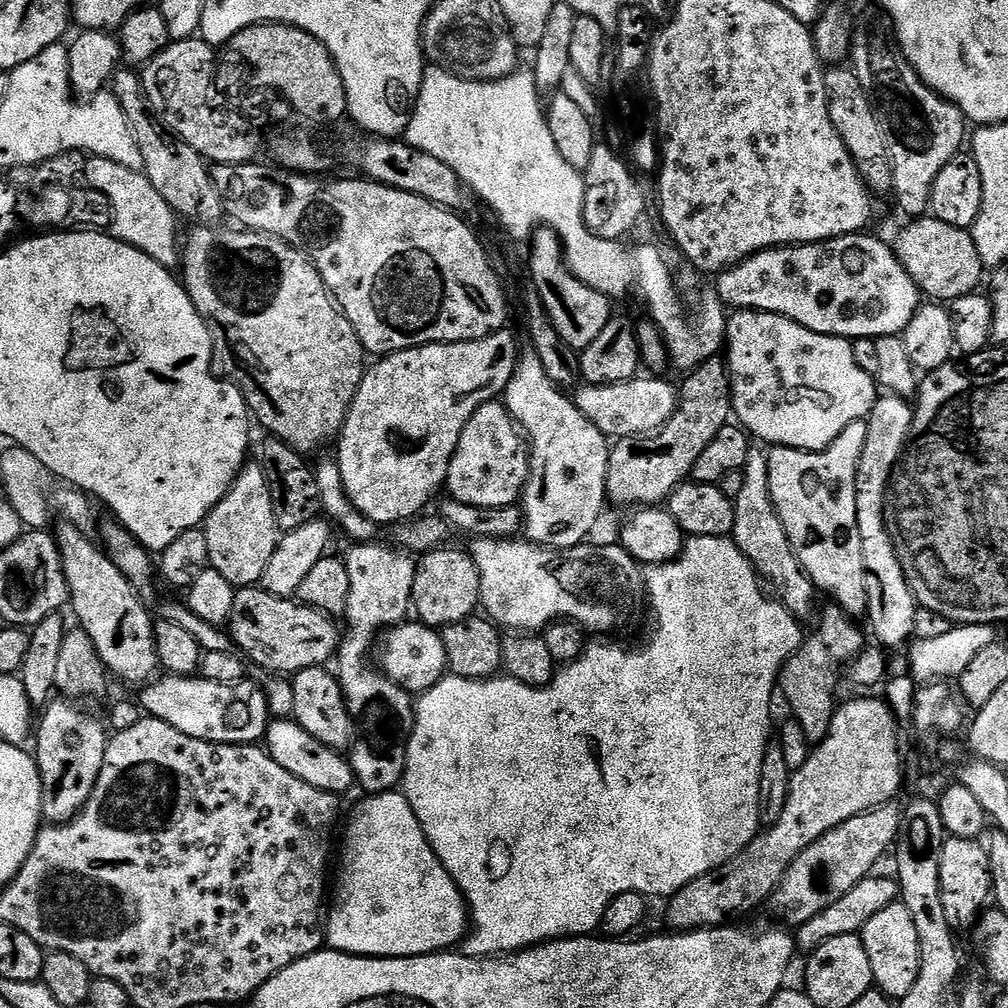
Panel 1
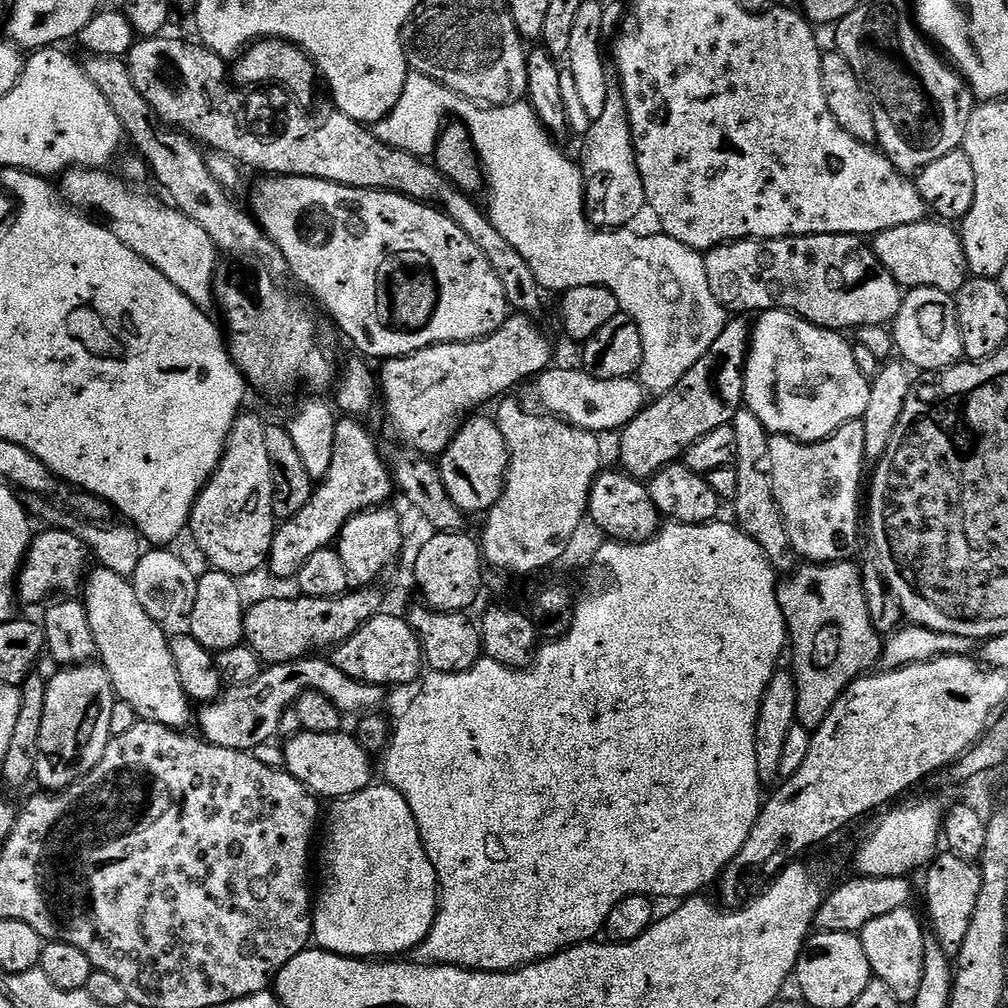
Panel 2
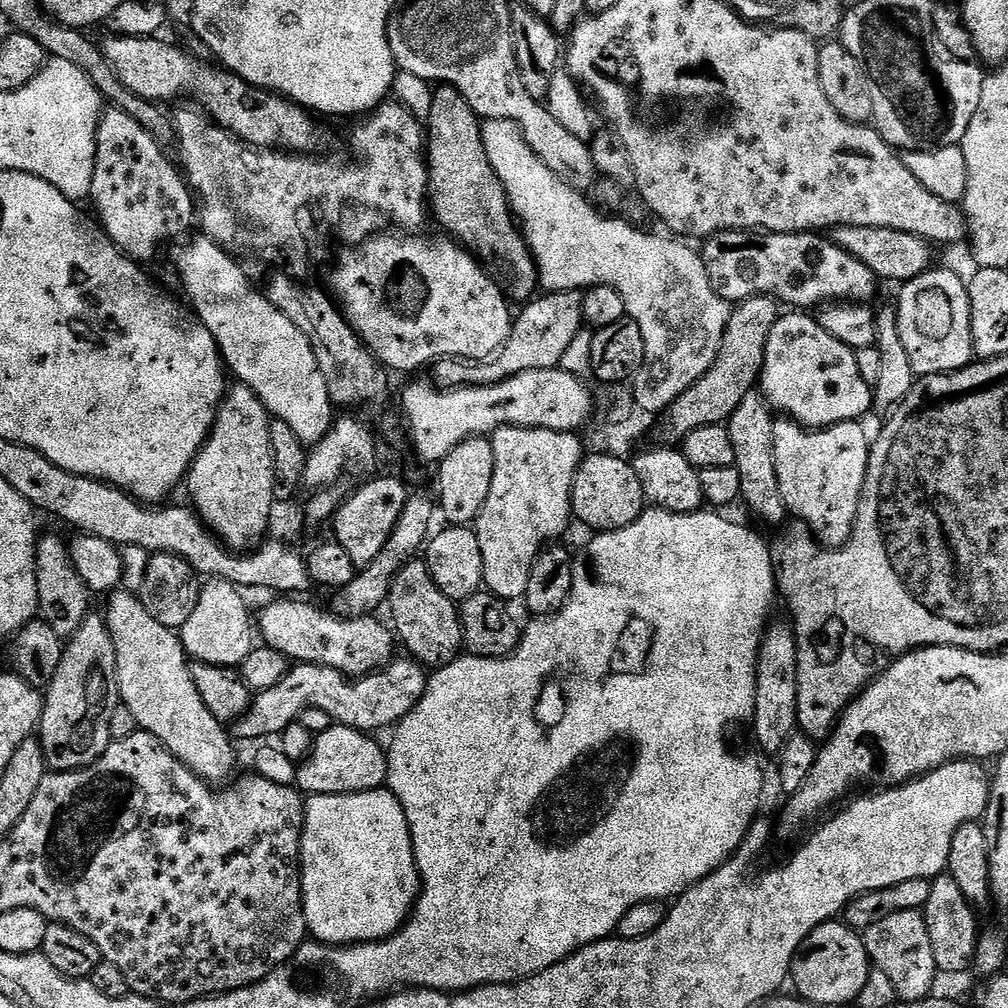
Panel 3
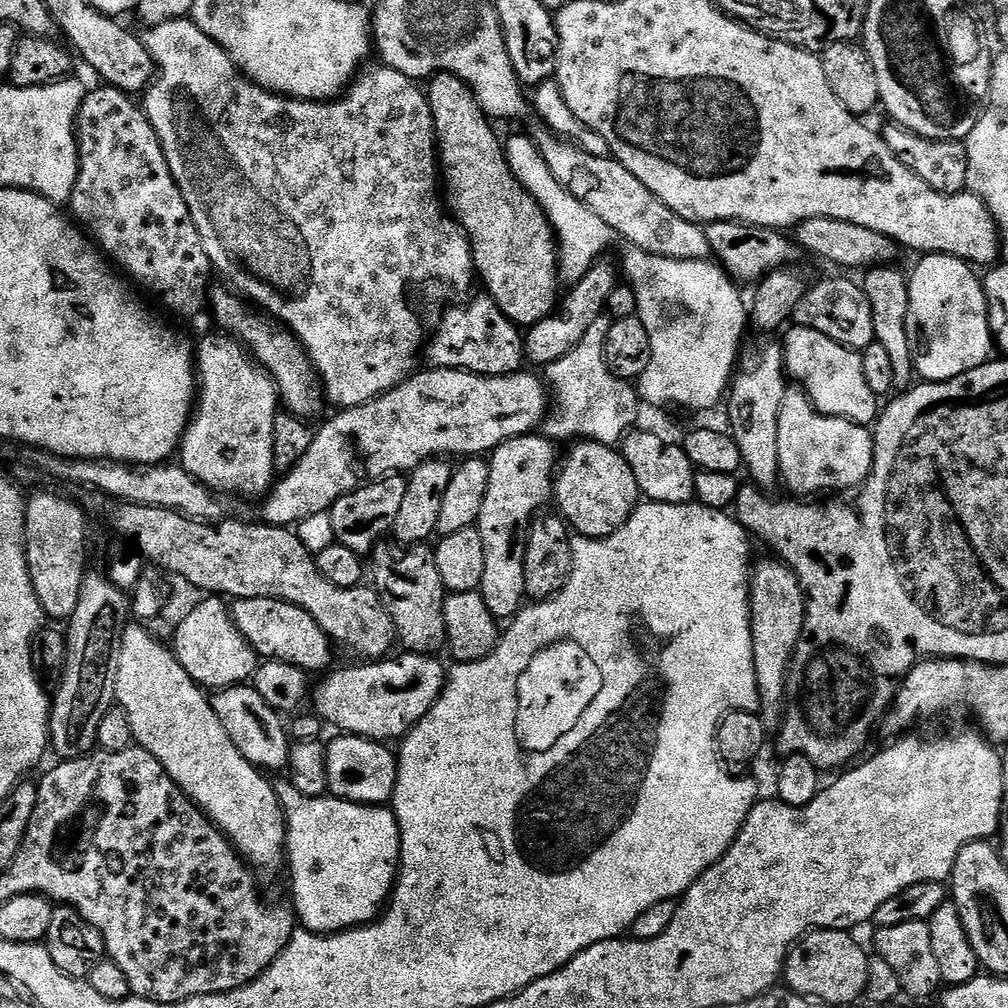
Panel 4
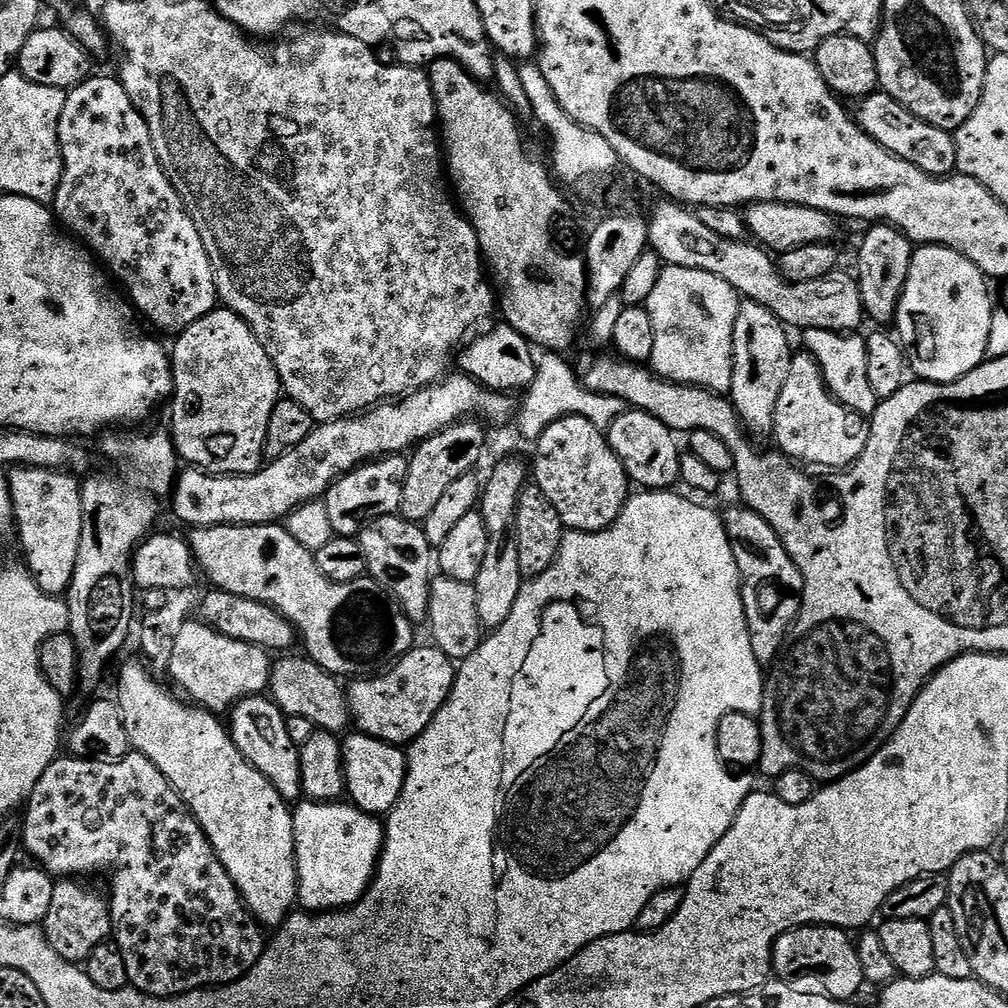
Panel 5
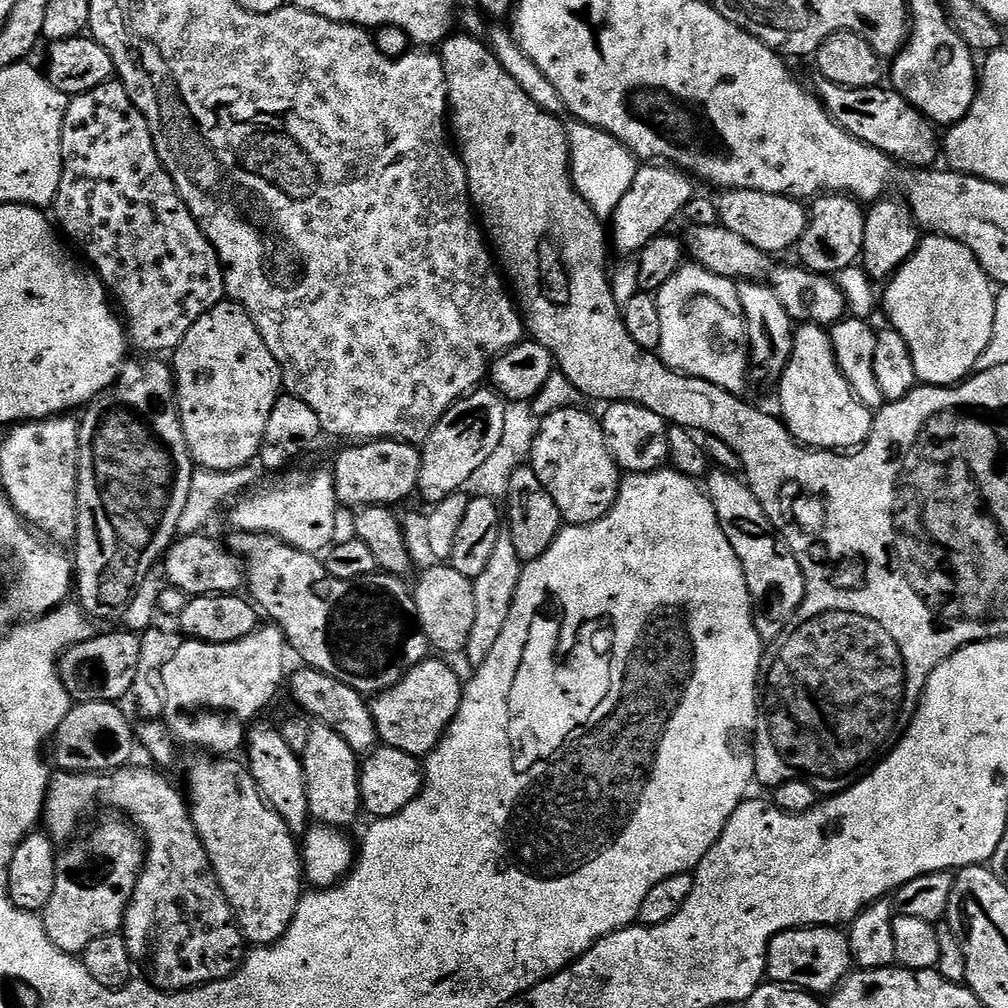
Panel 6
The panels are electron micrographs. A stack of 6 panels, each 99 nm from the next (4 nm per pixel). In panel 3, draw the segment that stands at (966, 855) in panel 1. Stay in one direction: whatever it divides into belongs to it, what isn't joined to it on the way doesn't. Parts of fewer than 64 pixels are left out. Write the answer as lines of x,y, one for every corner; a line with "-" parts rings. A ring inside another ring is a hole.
950,875
937,876
935,880
932,881
930,886
930,898
926,902
926,906
922,909
924,913
924,921
926,922
926,934
930,934
930,950
934,950
934,962
936,963
937,973
944,974
944,972
949,972
950,975
956,976
959,972
964,972
967,968
971,969
973,967
976,958
976,947
980,941
982,935
982,928
976,925
976,912
977,909
968,901
966,894
962,894
962,889
958,887
958,882
954,882
954,878

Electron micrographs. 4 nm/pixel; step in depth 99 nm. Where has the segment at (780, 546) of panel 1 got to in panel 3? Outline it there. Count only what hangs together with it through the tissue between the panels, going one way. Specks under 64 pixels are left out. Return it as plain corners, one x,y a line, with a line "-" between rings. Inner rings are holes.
756,390
742,398
738,410
734,410
734,414
726,421
730,442
734,442
736,469
742,478
740,495
743,503
748,503
749,510
761,516
766,523
780,526
785,523
789,510
782,502
782,490
778,490
778,470
774,470
775,425
773,409
768,407
767,400

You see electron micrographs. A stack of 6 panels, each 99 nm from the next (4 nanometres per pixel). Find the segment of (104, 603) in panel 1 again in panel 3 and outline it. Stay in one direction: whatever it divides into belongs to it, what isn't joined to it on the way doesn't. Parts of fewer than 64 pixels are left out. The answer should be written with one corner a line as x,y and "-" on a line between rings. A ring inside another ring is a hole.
117,590
107,597
108,633
114,642
116,651
116,681
120,691
120,699
134,714
137,729
149,732
164,749
174,758
178,758
201,780
216,786
236,768
236,752
232,749
233,737
229,729
221,724
210,710
206,710
206,702
202,702
202,694
198,694
198,686
194,686
190,657
184,650
184,644
173,629
167,628
146,612
139,595

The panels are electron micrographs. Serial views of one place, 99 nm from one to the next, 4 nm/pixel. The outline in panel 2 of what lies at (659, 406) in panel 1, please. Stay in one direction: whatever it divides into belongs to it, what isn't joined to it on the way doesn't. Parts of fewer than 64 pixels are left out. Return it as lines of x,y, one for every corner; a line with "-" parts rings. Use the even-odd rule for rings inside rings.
549,367
547,372
541,372
535,377
536,396
541,404
539,407
545,413
565,420
567,424
573,424
575,428
584,428
597,434
605,434
604,432
616,434
646,406
646,393
639,379
603,380
579,367
576,367
577,369
556,367

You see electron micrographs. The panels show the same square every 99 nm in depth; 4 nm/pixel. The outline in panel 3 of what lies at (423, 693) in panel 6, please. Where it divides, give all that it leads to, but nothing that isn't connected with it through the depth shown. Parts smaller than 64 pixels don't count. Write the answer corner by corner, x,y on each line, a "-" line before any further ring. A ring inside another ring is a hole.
411,658
400,659
393,659
387,668
359,678
343,676
330,666
293,663
282,682
259,693
248,711
236,721
235,739
264,742
267,741
264,740
267,736
279,738
291,724
299,721
300,715
308,708
326,710
326,714
330,714
335,723
344,724
347,728
357,728
360,732
376,734
379,728
391,729
402,718
406,718
406,714
410,714
414,706
418,706
430,679
423,664

